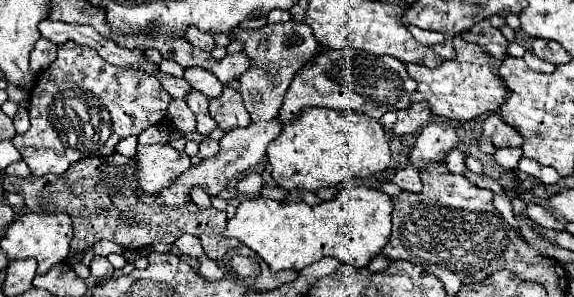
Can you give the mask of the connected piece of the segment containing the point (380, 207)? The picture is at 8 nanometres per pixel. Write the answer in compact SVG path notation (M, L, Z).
M352 186L342 190L336 198L308 206L306 202L276 202L264 196L250 198L238 204L234 218L228 220L224 228L224 238L236 238L250 250L254 250L272 272L278 270L302 270L324 256L334 256L352 268L364 268L368 262L382 252L382 248L390 240L390 214L392 214L392 200L388 194L366 188L366 186Z

